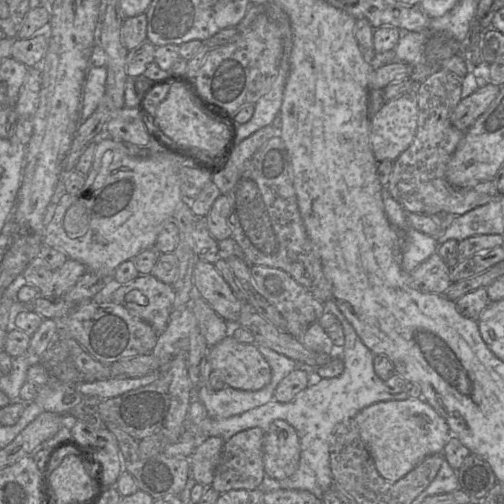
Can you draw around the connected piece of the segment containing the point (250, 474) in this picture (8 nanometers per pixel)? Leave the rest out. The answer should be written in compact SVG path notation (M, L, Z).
M255 427L229 438L223 446L211 486L220 494L230 490L254 490L265 476L263 441L265 431Z

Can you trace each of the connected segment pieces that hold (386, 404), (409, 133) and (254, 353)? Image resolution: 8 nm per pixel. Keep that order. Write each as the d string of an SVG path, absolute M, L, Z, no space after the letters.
M423 398L378 402L362 409L354 419L378 473L390 483L404 477L425 458L443 452L451 438L445 419Z
M416 89L385 102L372 119L370 144L377 162L394 162L413 142L418 127Z
M230 334L209 348L207 361L234 389L258 391L271 381L271 368L257 345L238 342Z

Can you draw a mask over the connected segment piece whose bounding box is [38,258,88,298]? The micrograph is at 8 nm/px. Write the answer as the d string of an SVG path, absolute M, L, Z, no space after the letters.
M68 258L61 267L53 271L49 281L38 289L39 295L46 298L62 297L87 271L85 265Z

